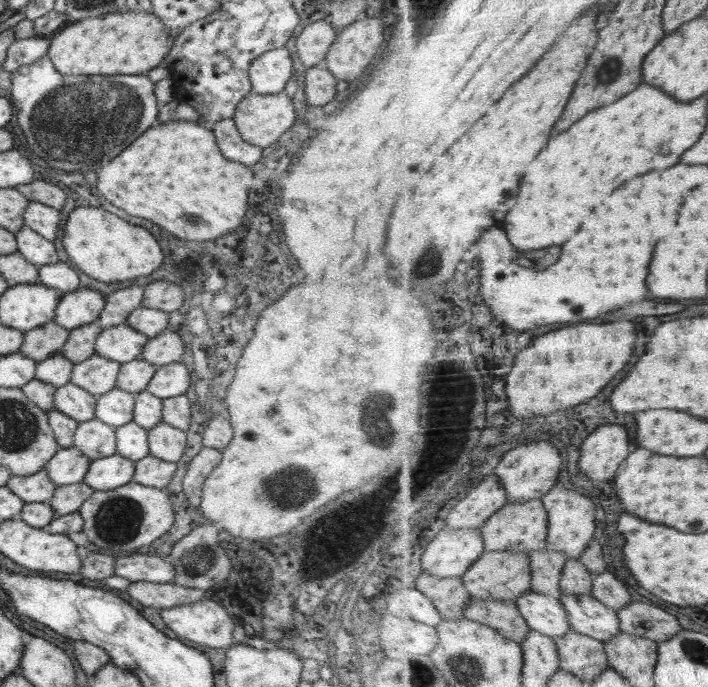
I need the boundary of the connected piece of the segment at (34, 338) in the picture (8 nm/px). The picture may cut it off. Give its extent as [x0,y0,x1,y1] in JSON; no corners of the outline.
[19,320,69,363]

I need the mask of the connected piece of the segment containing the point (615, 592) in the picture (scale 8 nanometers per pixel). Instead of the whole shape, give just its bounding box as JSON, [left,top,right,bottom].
[593,568,632,611]

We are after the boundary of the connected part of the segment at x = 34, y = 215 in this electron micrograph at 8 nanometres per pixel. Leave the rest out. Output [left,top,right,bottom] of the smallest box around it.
[23,201,60,242]

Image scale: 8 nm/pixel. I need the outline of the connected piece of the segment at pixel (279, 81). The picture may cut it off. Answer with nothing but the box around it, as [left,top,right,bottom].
[249,46,293,95]

